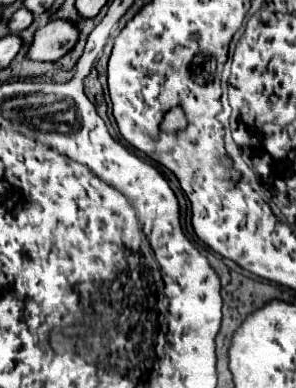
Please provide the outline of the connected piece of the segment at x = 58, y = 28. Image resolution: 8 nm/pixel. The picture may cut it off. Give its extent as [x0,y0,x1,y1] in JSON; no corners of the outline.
[29,18,79,62]

